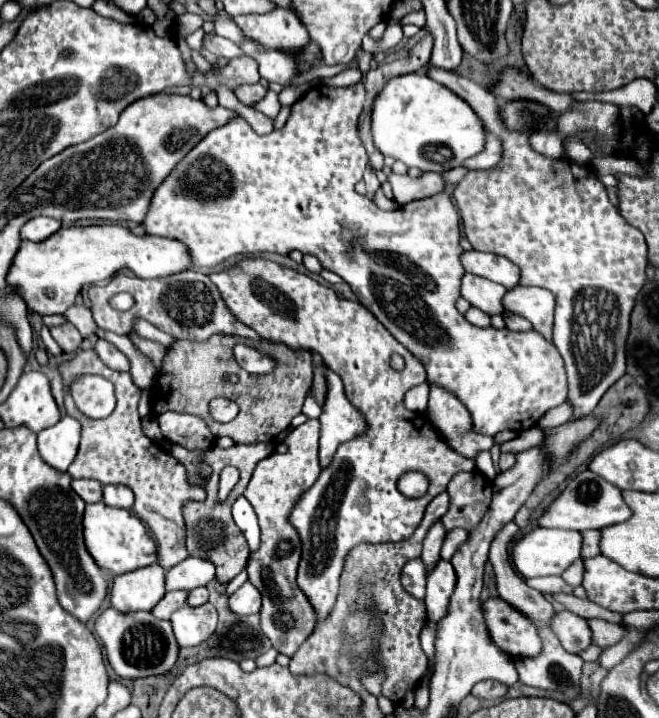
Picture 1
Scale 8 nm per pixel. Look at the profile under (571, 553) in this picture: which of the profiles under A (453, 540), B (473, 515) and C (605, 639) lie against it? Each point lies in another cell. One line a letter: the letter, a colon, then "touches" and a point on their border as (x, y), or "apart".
A: apart
B: apart
C: apart

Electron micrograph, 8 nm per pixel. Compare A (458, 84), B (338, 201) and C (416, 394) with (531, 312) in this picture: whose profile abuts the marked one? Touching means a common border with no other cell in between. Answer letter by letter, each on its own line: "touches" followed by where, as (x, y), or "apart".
A: touches (554, 303)
B: touches (541, 333)
C: apart

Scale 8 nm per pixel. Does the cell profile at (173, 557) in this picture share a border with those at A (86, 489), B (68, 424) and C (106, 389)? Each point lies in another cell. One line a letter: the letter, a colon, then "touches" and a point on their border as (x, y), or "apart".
A: touches (89, 478)
B: touches (79, 440)
C: touches (80, 409)

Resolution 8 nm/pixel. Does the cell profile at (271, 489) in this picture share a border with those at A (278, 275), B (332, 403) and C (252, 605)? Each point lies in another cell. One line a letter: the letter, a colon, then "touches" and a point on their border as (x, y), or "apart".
A: touches (300, 548)
B: touches (318, 442)
C: touches (258, 592)

